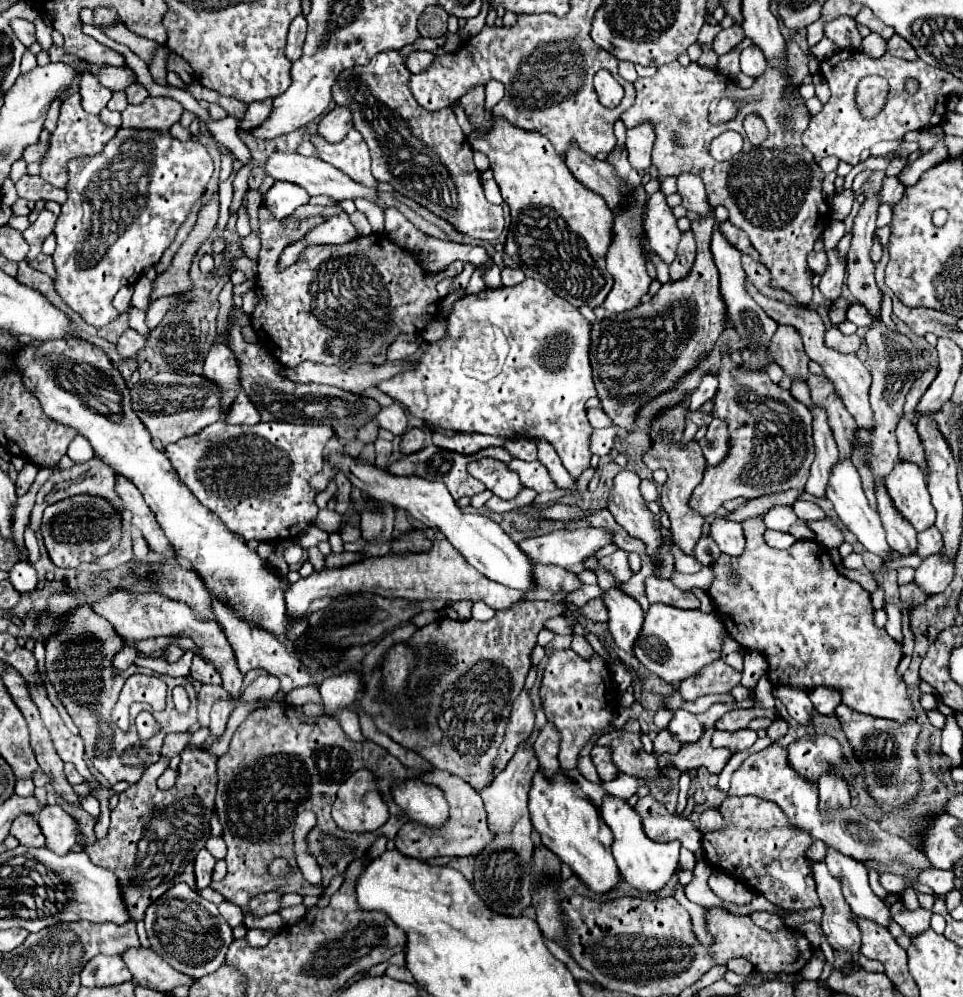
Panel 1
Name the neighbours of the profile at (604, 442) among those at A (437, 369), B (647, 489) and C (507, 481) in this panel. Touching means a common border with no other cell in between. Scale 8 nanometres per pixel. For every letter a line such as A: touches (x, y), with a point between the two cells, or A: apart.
A: touches (588, 442)
B: apart
C: apart

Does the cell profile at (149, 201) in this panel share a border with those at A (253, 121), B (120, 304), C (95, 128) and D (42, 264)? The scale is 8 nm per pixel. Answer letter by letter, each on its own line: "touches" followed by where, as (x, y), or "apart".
A: apart
B: touches (114, 297)
C: touches (87, 156)
D: touches (54, 266)

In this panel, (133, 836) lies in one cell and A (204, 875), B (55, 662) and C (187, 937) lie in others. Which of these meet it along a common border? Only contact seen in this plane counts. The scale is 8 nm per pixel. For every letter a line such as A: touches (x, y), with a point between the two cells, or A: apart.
A: touches (193, 867)
B: touches (145, 770)
C: touches (165, 892)

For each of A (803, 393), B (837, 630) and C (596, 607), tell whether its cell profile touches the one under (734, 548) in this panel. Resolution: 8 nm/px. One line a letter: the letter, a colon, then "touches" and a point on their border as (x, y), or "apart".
A: apart
B: touches (743, 548)
C: apart

